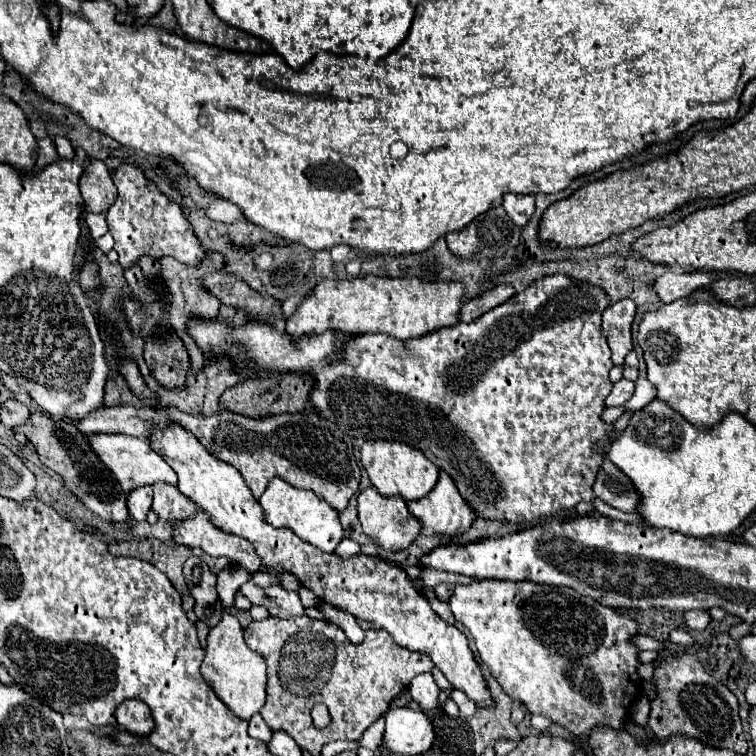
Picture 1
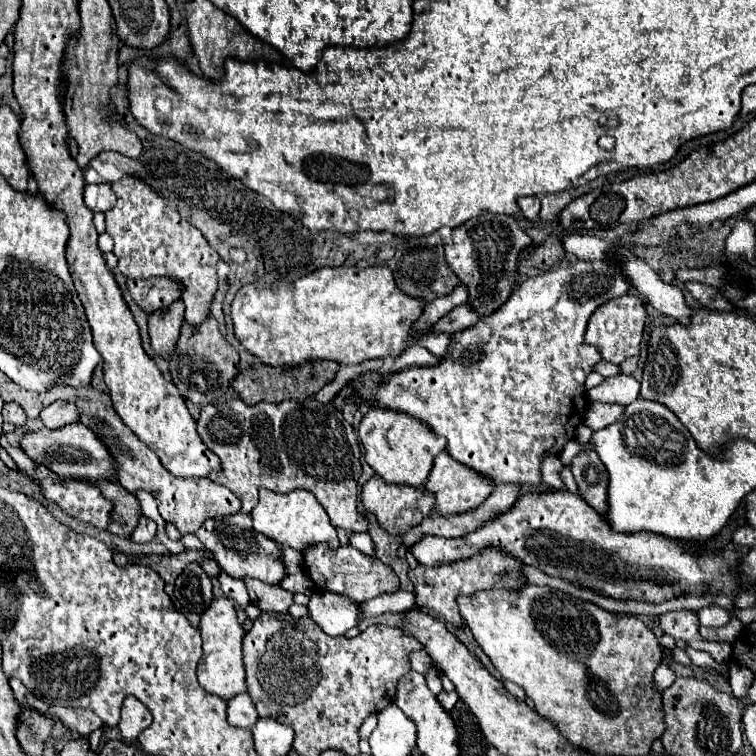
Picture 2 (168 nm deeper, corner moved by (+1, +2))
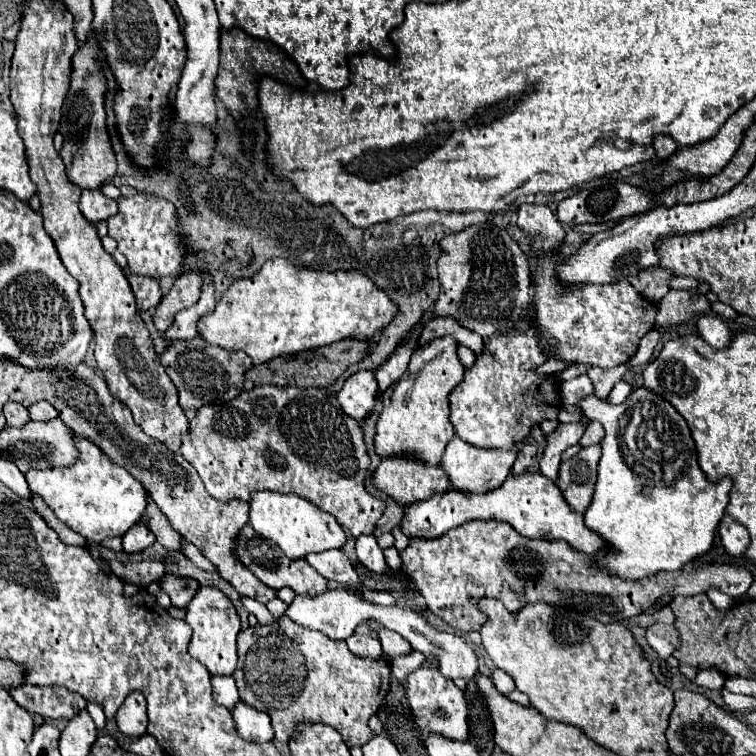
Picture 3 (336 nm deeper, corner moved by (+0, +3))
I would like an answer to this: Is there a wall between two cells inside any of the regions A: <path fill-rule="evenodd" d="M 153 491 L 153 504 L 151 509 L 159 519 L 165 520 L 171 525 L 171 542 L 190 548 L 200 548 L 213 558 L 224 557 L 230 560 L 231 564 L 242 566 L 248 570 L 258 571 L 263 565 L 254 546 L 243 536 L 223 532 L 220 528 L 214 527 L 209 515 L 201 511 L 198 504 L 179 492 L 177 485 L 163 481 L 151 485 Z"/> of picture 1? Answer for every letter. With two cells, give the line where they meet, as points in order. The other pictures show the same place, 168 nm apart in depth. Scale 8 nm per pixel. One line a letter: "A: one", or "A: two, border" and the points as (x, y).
A: two, border (200, 511), (185, 519), (171, 525)

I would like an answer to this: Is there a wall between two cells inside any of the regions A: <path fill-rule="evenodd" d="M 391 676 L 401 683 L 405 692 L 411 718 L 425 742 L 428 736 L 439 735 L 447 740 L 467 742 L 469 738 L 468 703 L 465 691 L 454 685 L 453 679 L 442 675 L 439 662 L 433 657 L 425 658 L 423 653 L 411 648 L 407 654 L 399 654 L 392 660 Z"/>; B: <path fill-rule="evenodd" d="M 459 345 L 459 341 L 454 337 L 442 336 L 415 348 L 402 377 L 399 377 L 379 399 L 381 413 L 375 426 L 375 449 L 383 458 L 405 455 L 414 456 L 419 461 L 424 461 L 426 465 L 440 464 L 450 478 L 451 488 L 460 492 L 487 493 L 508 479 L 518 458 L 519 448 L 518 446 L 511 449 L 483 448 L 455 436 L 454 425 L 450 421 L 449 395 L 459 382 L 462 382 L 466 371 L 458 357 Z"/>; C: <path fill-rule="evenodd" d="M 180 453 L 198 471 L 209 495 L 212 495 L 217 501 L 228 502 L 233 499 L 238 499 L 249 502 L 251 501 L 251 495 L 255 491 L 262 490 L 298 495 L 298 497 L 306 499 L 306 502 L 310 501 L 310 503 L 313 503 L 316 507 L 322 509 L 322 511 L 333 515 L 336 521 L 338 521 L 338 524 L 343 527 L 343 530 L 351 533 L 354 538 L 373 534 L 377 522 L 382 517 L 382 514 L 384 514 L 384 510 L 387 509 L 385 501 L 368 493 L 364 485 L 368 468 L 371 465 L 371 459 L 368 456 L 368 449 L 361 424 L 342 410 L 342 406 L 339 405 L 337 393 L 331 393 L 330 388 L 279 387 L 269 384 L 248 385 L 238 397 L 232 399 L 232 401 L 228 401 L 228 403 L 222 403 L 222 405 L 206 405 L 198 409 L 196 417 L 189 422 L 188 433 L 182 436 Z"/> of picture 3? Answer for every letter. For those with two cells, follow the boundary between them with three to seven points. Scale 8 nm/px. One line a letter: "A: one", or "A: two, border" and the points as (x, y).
A: two, border (425, 658), (405, 677), (402, 687)
B: two, border (455, 436), (445, 446), (439, 463)
C: one

